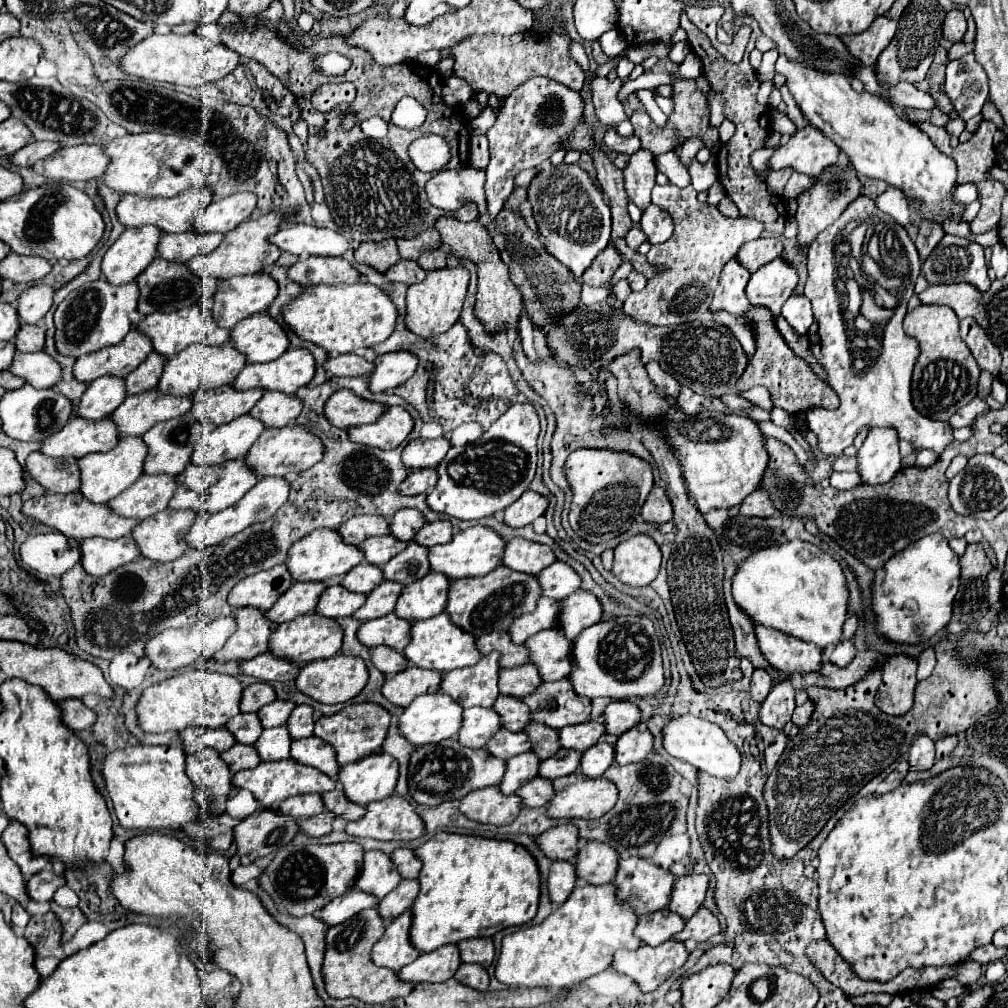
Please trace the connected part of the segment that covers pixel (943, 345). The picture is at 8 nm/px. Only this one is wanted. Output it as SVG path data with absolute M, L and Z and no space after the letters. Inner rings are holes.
M917 306L903 322L905 334L919 342L919 358L913 368L911 398L917 412L931 420L949 420L961 406L977 396L979 366L959 338L959 320L947 306Z

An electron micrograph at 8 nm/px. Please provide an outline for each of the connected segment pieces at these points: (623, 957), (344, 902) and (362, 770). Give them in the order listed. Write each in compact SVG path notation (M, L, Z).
M669 940L655 948L639 946L637 950L617 950L611 968L629 976L641 992L651 992L681 968L687 956L689 952L681 942Z
M347 890L343 896L333 898L327 906L319 910L319 920L323 920L327 926L337 926L349 920L351 916L359 914L365 908L375 908L377 900L369 898L369 894L361 894L359 890Z
M379 752L341 766L339 782L347 800L359 806L367 806L373 800L383 800L393 794L397 770L397 762L393 762L389 754Z

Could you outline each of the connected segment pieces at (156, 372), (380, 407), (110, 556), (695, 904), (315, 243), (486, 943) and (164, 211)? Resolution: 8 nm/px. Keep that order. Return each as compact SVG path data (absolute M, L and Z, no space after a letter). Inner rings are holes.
M149 354L149 358L125 378L125 390L127 396L135 396L147 390L153 390L157 386L157 378L161 378L161 366L165 364L165 358L157 358L157 354Z
M337 390L325 402L323 414L333 426L349 428L349 426L375 422L385 408L387 408L385 404L367 402L367 400L359 398L359 396L355 396L351 390Z
M89 538L81 542L81 564L89 576L101 578L113 572L119 566L139 558L137 546L133 538L119 538L119 540L105 540L105 538Z
M689 874L677 878L667 908L679 914L683 920L689 920L703 904L707 886L709 886L709 878L705 874Z
M307 224L283 226L275 236L269 238L279 250L291 252L299 258L307 256L343 256L349 242L329 228L317 228Z
M491 938L463 940L457 944L457 948L461 954L461 962L473 962L473 964L481 964L481 966L489 968L495 958L495 948L493 948Z
M193 188L193 190L185 190L173 198L163 198L163 200L155 200L155 198L133 198L133 196L123 196L121 202L117 204L115 212L117 218L123 226L127 228L137 228L137 226L145 226L145 224L153 224L157 226L161 232L165 234L179 234L179 232L189 232L193 230L193 218L195 212L199 208L209 206L209 202L213 200L209 188Z

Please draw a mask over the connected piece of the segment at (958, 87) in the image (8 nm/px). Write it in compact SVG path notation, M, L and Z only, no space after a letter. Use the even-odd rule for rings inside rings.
M973 54L947 64L945 94L955 106L959 118L969 120L977 116L987 102L987 74Z

